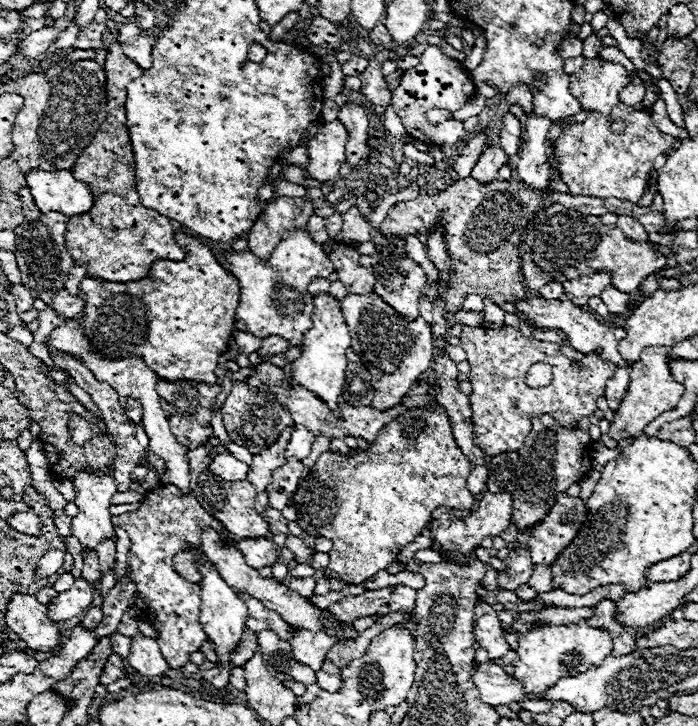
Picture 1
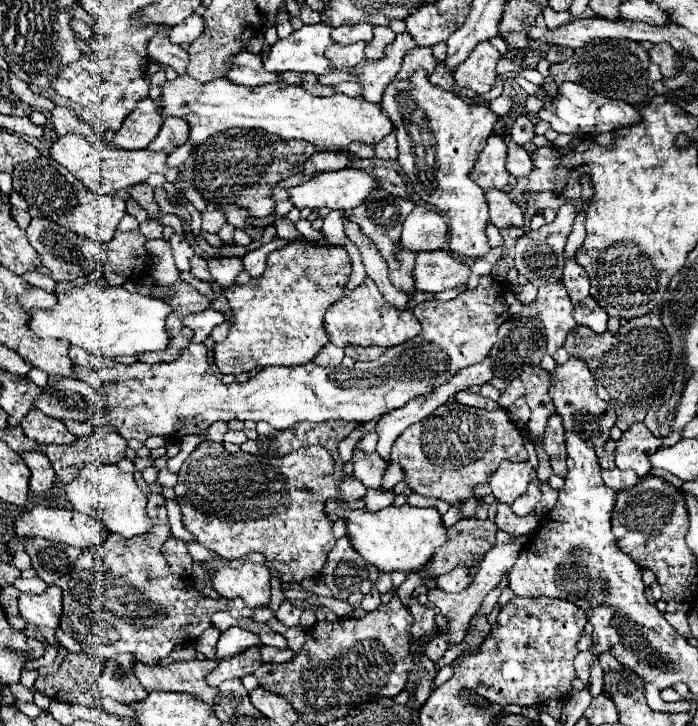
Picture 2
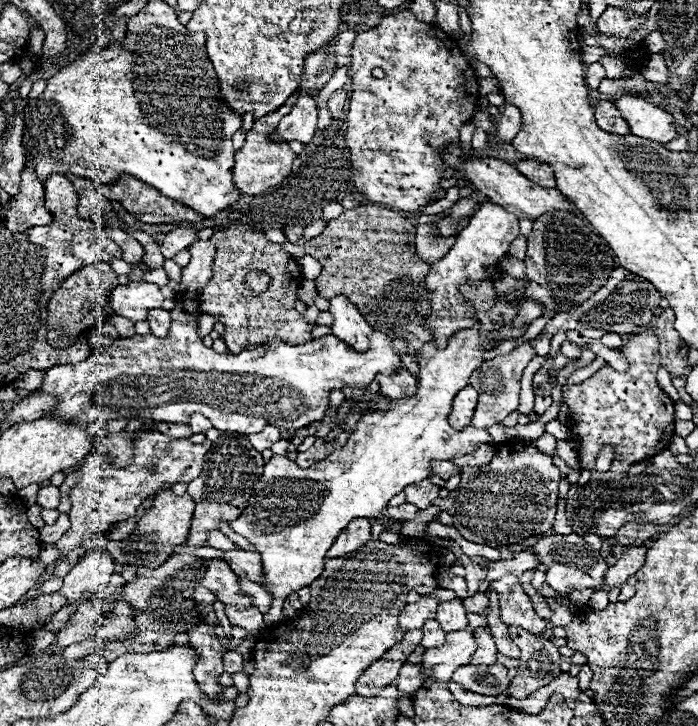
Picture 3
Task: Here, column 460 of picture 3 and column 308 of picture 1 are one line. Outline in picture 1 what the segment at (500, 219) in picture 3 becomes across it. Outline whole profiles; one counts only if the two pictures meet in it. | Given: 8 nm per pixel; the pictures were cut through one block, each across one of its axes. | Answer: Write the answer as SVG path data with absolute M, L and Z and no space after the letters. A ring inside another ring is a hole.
M292 228L268 260L260 260L248 248L244 252L230 250L224 258L240 284L240 306L236 308L236 318L246 324L246 330L260 338L282 336L292 346L300 346L304 334L312 328L312 296L306 288L312 278L328 278L334 272L332 262L322 246L314 242L312 234L302 228Z

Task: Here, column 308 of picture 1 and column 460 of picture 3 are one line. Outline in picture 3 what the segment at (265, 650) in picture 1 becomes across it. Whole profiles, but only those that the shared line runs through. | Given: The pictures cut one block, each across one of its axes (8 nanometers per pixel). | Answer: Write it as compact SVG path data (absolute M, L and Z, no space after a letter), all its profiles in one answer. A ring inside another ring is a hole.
M498 662L492 666L462 666L458 672L454 672L452 680L472 692L486 696L498 696L510 688L508 670Z

